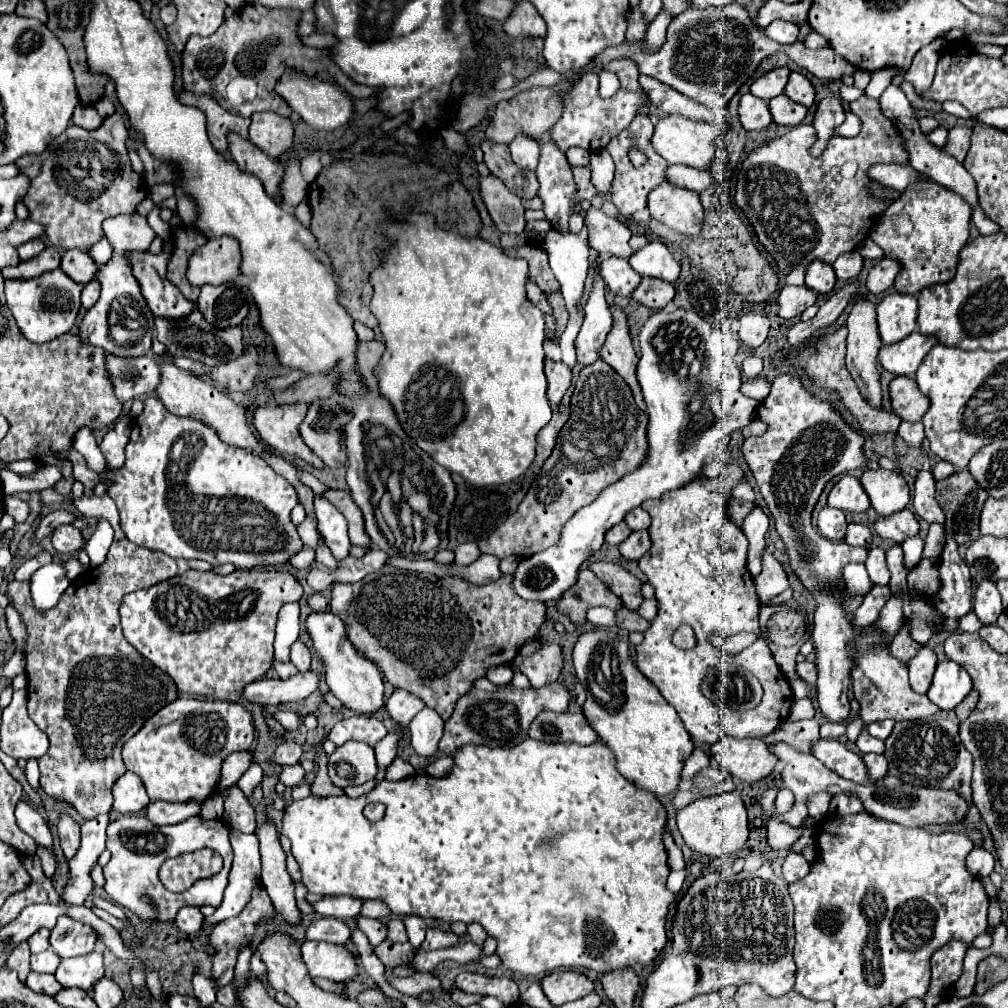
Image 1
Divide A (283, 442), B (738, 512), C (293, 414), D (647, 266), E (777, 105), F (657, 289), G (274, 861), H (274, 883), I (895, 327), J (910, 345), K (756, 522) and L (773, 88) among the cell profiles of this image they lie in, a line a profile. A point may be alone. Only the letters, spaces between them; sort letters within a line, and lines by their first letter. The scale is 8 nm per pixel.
A C
B
D
E
F
G H
I
J
K
L

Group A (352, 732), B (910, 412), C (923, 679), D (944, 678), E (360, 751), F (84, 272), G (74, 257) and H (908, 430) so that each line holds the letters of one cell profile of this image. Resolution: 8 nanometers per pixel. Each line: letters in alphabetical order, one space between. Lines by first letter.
A
B
C
D
E
F G
H

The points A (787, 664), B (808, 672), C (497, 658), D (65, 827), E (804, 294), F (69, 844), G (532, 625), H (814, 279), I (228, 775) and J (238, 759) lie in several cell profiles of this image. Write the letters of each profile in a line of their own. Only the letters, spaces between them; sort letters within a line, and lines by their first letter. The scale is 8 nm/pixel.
A
B
C G
D F
E
H
I J

